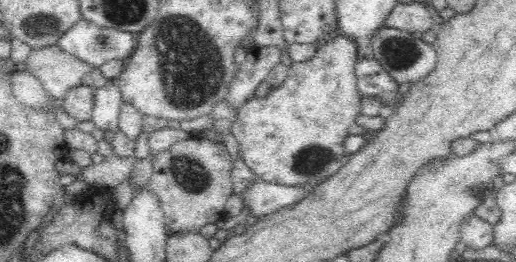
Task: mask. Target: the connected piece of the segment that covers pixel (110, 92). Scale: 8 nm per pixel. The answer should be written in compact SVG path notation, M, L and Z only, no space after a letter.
M110 82L94 90L92 124L96 130L102 132L120 130L120 102L122 102L122 90L116 82Z

